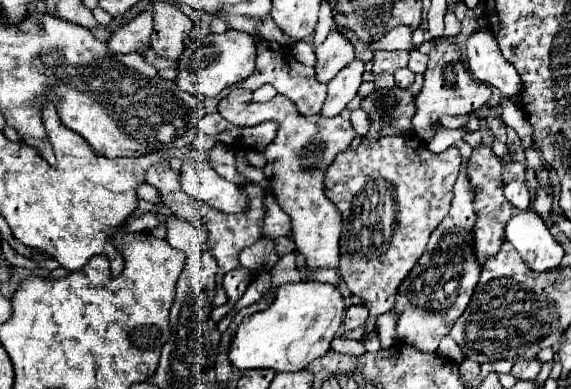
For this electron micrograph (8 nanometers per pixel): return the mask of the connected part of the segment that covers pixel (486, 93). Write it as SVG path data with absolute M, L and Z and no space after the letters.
M444 39L436 49L430 51L430 63L428 69L424 73L424 87L420 91L420 95L416 97L416 115L412 119L414 131L418 137L422 137L426 143L442 129L440 119L444 115L452 115L452 117L460 117L460 115L468 115L476 109L480 109L488 99L490 99L490 87L478 81L472 81L472 77L468 75L466 67L462 63L456 63L460 59L460 49L454 41Z

